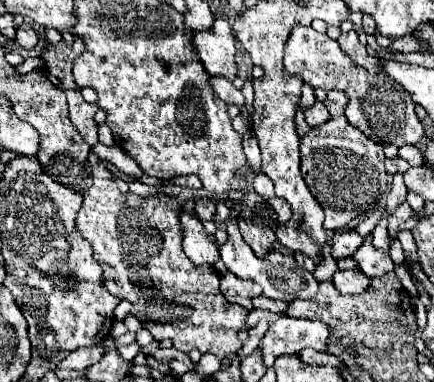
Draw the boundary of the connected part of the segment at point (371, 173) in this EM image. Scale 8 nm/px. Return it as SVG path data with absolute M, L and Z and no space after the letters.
M327 92L325 106L331 114L331 120L317 128L311 128L301 138L301 174L311 194L325 210L323 228L331 232L347 228L357 216L365 214L367 210L379 208L381 198L387 192L383 144L373 142L363 132L357 132L357 128L353 128L345 120L345 104L347 96L343 92Z

